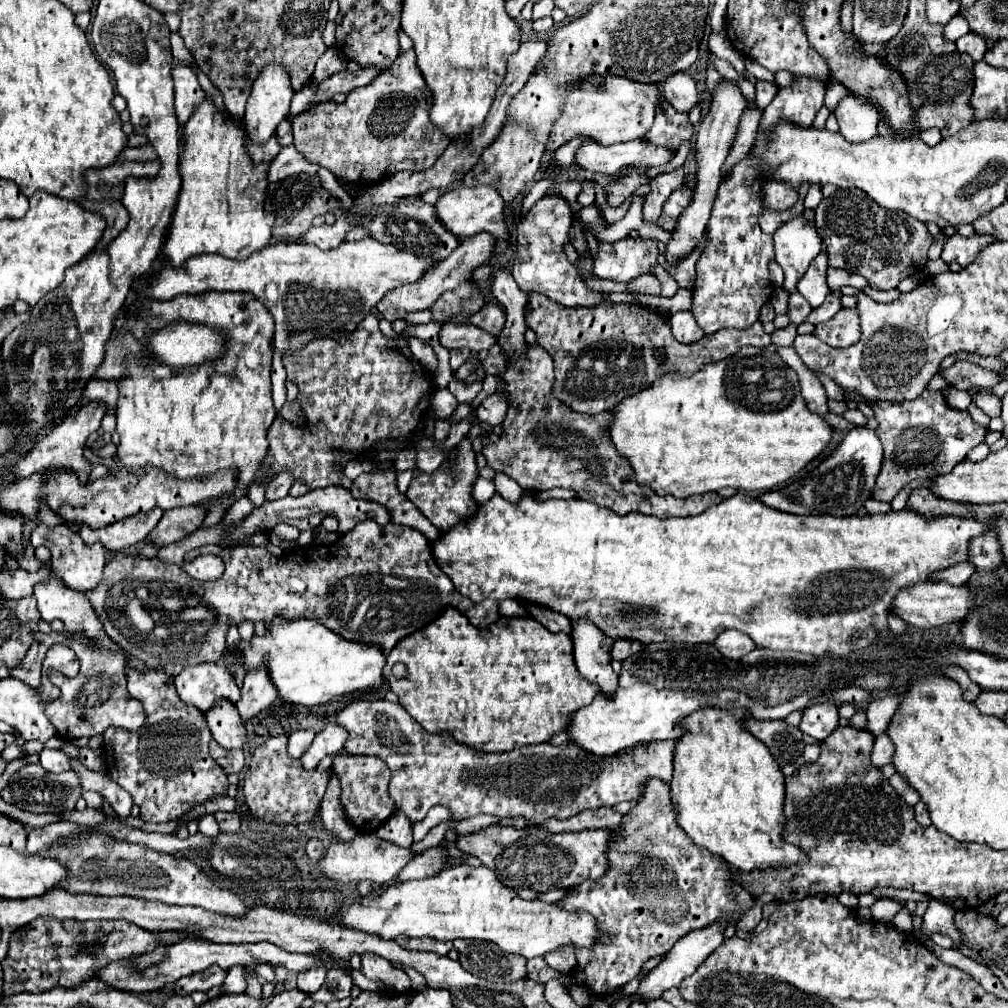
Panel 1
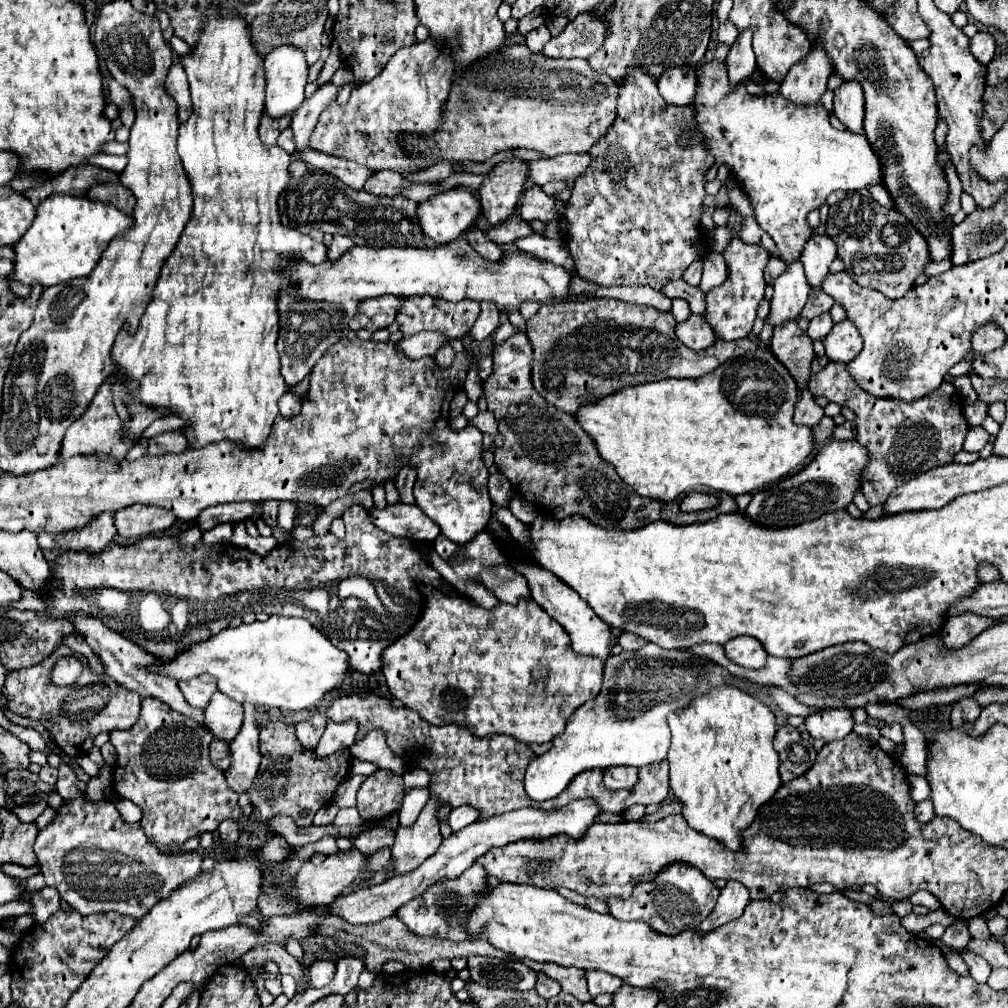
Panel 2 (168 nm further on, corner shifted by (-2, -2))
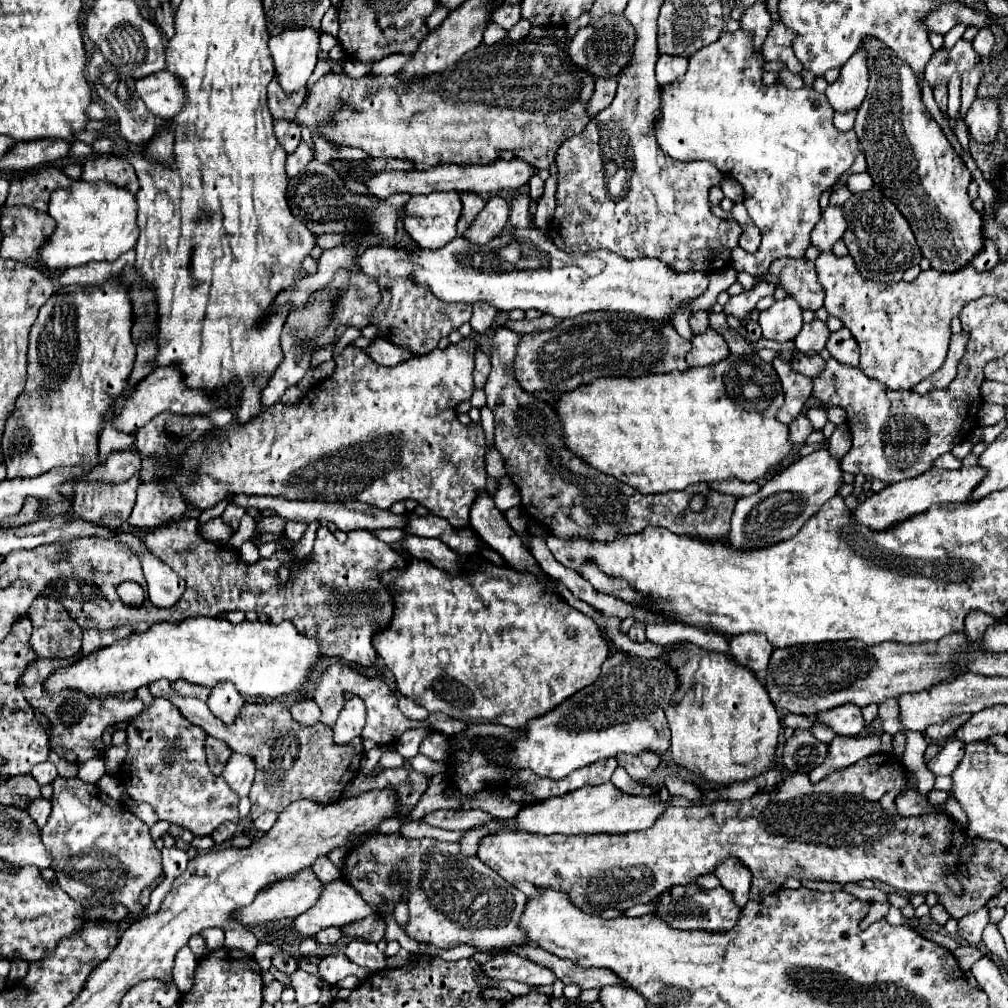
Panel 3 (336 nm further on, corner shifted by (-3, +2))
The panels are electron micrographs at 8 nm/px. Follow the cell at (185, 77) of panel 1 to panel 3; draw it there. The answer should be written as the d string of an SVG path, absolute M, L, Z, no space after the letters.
M167 70L137 80L135 90L137 96L147 104L147 108L161 120L171 120L171 116L175 116L181 106L185 106L181 84L177 84L177 76Z

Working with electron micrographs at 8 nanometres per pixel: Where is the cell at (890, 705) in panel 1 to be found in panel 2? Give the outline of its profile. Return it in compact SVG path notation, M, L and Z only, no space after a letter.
M964 614L948 618L940 635L946 647L958 649L970 642L975 636L995 623L995 619L976 616L976 614Z

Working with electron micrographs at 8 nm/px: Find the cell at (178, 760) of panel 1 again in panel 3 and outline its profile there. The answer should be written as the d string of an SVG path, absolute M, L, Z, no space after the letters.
M155 698L151 708L145 708L135 720L131 720L129 728L127 728L127 742L129 742L129 752L125 762L119 768L119 776L123 778L123 786L125 792L129 794L131 800L135 802L147 802L153 806L153 810L157 812L157 816L161 820L167 820L171 824L179 824L189 828L195 836L209 836L219 824L223 822L237 822L239 814L237 814L237 804L239 804L239 796L233 796L233 790L225 784L223 778L213 776L211 772L207 772L207 764L205 764L205 730L191 724L177 706L173 706L169 700L165 698Z

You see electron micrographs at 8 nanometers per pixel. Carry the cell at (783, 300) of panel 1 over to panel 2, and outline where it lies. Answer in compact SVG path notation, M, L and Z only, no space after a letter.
M788 320L780 324L774 330L770 348L776 358L784 362L788 370L792 370L792 376L796 376L798 386L806 388L810 380L810 362L814 360L814 348L808 334L798 328L798 322Z

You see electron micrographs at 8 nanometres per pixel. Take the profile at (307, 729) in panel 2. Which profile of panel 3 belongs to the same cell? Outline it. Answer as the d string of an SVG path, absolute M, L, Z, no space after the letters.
M301 700L301 702L295 702L291 704L289 708L293 720L297 720L299 724L305 724L305 726L313 726L319 722L319 706L315 704L315 700Z

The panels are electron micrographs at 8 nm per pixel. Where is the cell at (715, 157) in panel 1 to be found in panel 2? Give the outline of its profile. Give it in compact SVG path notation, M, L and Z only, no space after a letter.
M742 32L738 36L736 44L728 52L726 70L728 70L728 80L732 88L742 84L756 70L756 60L752 52L752 32Z

